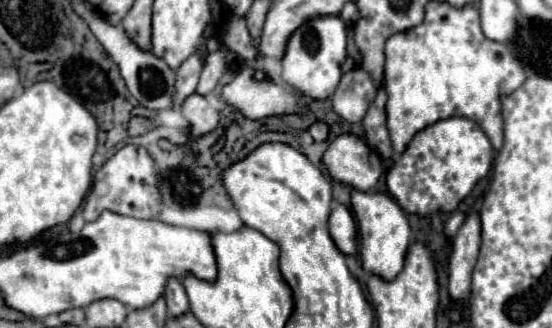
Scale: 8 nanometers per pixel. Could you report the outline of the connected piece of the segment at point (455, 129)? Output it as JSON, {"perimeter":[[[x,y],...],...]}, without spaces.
{"perimeter":[[[450,117],[422,129],[400,157],[402,159],[396,161],[388,173],[390,193],[404,211],[430,215],[436,211],[456,211],[458,203],[474,189],[474,185],[488,175],[494,149],[474,121],[466,117]]]}

